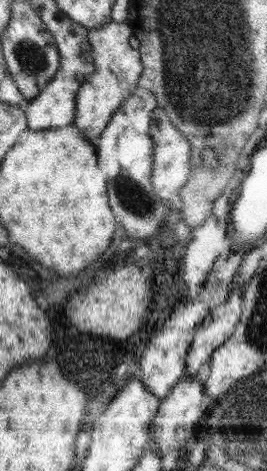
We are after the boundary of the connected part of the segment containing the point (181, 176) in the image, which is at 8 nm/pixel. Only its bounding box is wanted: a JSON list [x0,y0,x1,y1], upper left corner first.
[149,106,192,204]

